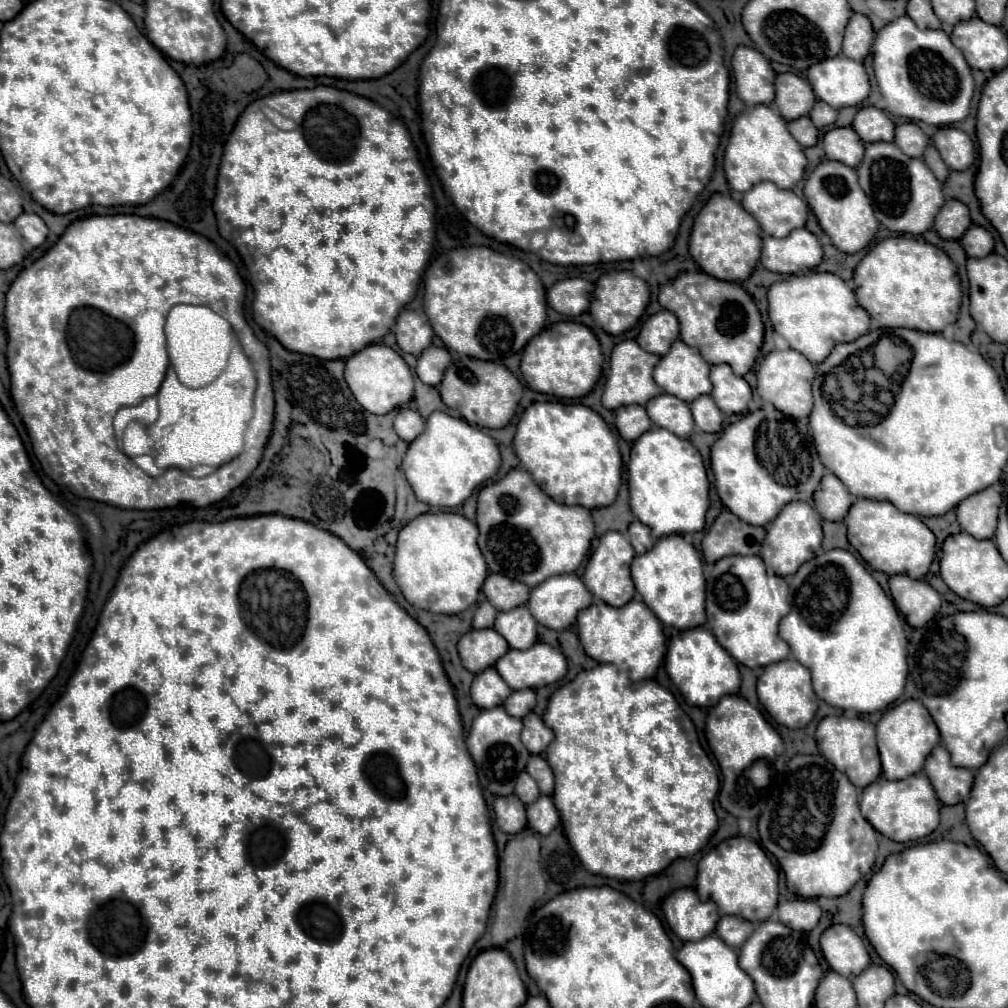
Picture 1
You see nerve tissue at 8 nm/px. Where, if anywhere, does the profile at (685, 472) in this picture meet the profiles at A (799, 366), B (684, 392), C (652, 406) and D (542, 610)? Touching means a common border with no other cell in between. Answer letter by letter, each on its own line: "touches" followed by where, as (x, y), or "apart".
A: apart
B: apart
C: touches (671, 431)
D: apart

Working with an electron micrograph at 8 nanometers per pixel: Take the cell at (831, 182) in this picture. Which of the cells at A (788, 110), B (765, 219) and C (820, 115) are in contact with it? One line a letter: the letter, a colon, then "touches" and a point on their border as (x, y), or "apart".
A: apart
B: touches (806, 201)
C: apart

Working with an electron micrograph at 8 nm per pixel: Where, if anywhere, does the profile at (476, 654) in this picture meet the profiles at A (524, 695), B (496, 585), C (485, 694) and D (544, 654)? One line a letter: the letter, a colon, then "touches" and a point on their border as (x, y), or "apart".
A: apart
B: apart
C: touches (484, 668)
D: touches (502, 655)

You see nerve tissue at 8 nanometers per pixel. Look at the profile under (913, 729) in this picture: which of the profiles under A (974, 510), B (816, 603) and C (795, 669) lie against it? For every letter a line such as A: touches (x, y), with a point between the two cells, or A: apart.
A: apart
B: touches (892, 704)
C: apart

